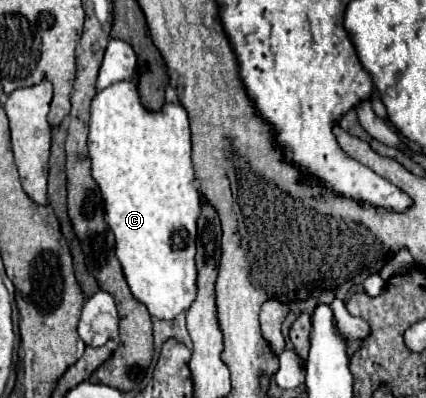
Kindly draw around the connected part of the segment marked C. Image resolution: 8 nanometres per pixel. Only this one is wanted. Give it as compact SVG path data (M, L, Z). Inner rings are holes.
M133 81L113 83L99 91L91 103L89 159L91 175L105 203L105 221L115 235L115 253L133 297L147 307L151 317L165 321L175 319L181 311L191 307L197 293L195 237L201 213L201 195L193 175L191 135L185 109L179 103L165 103L157 113L147 111L141 105Z

